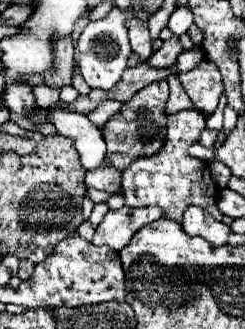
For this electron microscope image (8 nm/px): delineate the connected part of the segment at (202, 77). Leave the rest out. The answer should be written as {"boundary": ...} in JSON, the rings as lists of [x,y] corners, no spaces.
{"boundary":[[[203,60],[193,70],[181,72],[179,82],[185,88],[185,92],[189,94],[195,110],[199,110],[203,114],[215,112],[215,108],[219,104],[219,96],[223,94],[223,88],[219,82],[219,70],[215,68],[215,64],[211,64],[209,60]]]}

